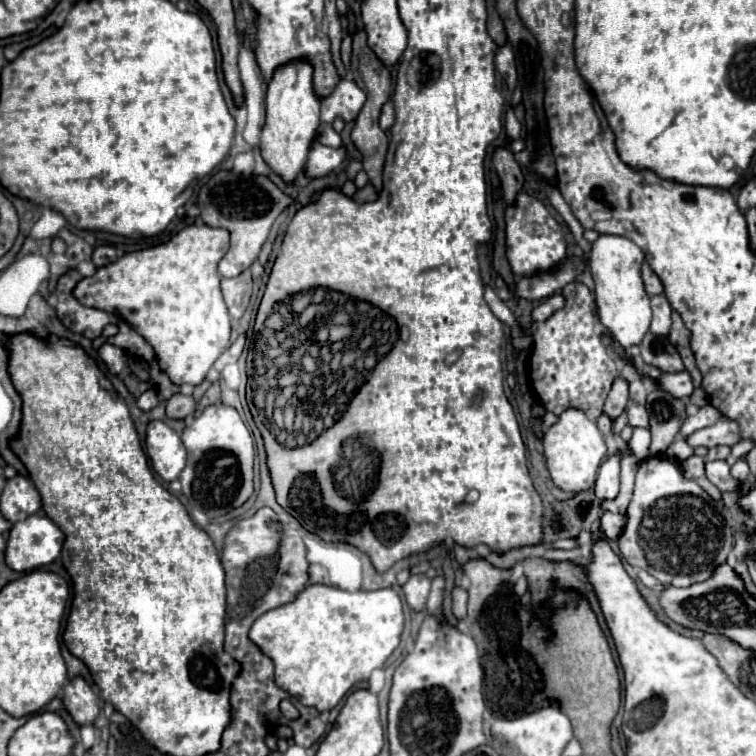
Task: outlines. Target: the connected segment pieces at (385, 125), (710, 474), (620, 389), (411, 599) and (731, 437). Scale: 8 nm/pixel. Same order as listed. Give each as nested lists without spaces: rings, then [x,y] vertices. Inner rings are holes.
[[[388,101],[388,103],[382,107],[380,127],[382,127],[384,131],[388,131],[392,125],[394,125],[394,107],[392,107],[392,101]]]
[[[710,461],[710,463],[706,463],[706,477],[722,493],[726,493],[726,491],[738,491],[744,485],[744,481],[738,481],[738,479],[734,479],[730,475],[730,467],[728,467],[726,461]]]
[[[618,377],[612,385],[612,391],[610,391],[608,399],[606,399],[604,413],[610,419],[616,419],[626,409],[626,401],[628,401],[628,383],[622,377]]]
[[[412,575],[408,583],[402,587],[406,603],[412,611],[424,611],[426,609],[426,599],[430,593],[430,579],[426,575]]]
[[[720,417],[718,423],[704,427],[692,435],[686,437],[686,443],[690,447],[716,447],[716,445],[734,445],[740,441],[740,431],[738,431],[738,423],[734,423],[728,417]]]

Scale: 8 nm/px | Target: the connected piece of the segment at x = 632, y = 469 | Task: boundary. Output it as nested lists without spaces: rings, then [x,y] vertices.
[[[624,457],[622,461],[622,483],[620,483],[620,495],[614,499],[618,503],[618,509],[622,509],[624,499],[632,499],[632,489],[634,489],[634,475],[638,471],[638,459],[636,457]]]

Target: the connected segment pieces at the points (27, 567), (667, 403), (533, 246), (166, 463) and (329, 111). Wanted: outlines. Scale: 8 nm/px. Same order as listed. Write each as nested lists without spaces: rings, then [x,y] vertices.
[[[32,515],[12,525],[6,543],[6,565],[24,573],[50,565],[62,549],[64,533],[46,515]]]
[[[654,389],[648,393],[648,417],[652,431],[650,455],[664,455],[686,419],[686,401]]]
[[[524,191],[518,193],[516,199],[514,199],[514,203],[506,207],[506,259],[508,259],[514,275],[516,277],[524,277],[524,275],[534,275],[536,271],[552,269],[564,257],[566,257],[566,241],[564,241],[562,229],[556,223],[556,219],[548,213],[548,209],[538,199],[526,195]]]
[[[162,421],[148,423],[146,455],[156,475],[168,483],[178,479],[186,465],[186,449],[180,435]]]
[[[340,79],[334,93],[322,99],[320,119],[324,123],[332,123],[336,117],[344,121],[354,121],[366,101],[364,91],[350,79]]]

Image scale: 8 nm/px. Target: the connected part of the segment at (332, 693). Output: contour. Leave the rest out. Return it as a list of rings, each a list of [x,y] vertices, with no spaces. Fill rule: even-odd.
[[[308,585],[302,589],[294,601],[276,607],[262,617],[258,617],[250,629],[250,641],[260,647],[260,651],[272,659],[276,667],[276,685],[298,697],[302,705],[316,707],[318,711],[330,711],[338,701],[354,687],[358,681],[370,677],[378,667],[384,667],[386,659],[400,643],[404,627],[402,601],[394,589],[376,591],[342,591],[330,585]]]

